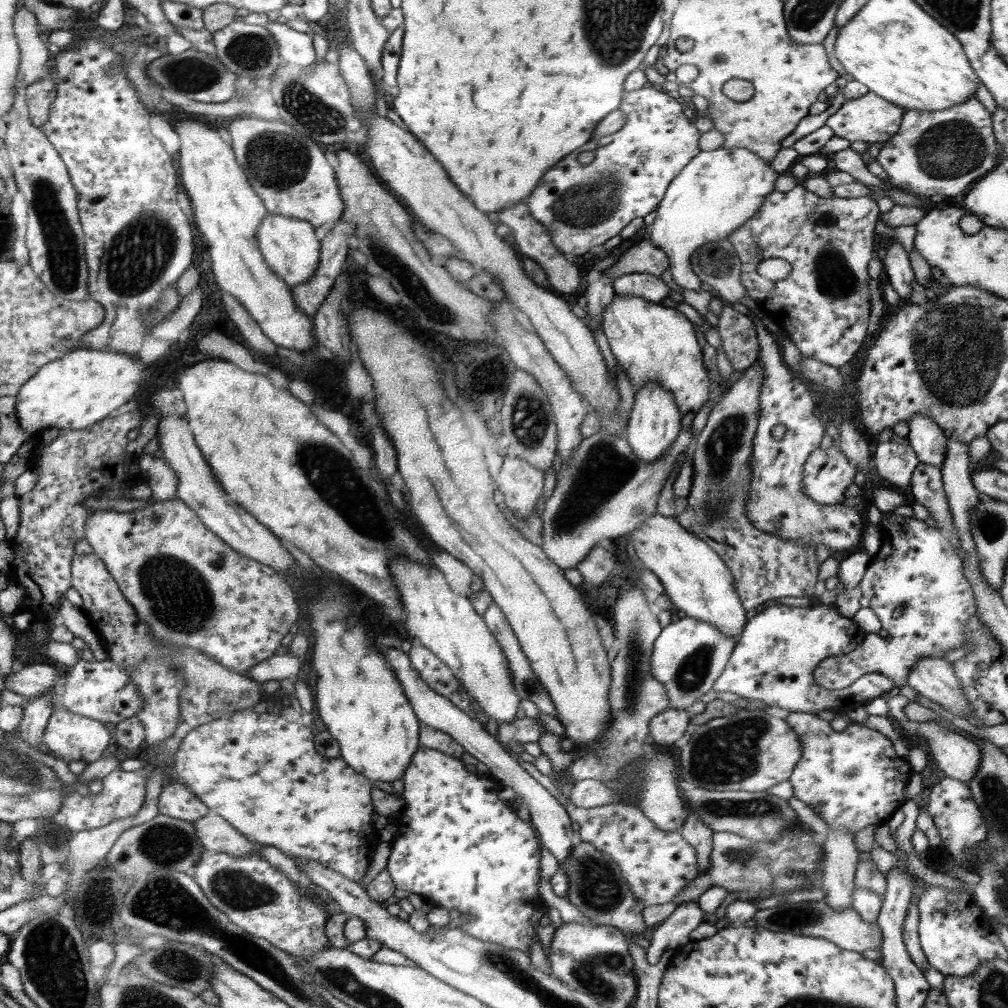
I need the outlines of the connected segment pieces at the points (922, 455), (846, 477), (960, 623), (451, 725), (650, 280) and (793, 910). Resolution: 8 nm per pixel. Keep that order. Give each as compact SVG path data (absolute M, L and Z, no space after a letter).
M916 413L910 422L908 422L908 426L909 433L906 437L909 439L909 444L913 448L918 461L942 470L942 464L946 460L946 450L948 450L947 436L942 432L938 424L936 424L936 421L928 415Z
M834 445L830 446L829 448L826 448L825 450L823 450L822 448L818 447L816 448L816 450L814 450L812 453L810 453L810 457L808 457L808 459L806 460L806 463L803 465L803 487L802 490L811 498L811 500L813 500L814 502L817 502L818 504L838 504L839 502L842 503L845 500L845 496L844 493L846 492L846 489L852 484L854 483L854 476L856 476L857 472L863 472L865 473L866 471L869 471L869 469L867 470L862 470L860 469L860 467L858 467L858 465L852 465L850 463L848 463L848 459L846 459L846 456L844 456L844 454L842 454L842 452L839 450L838 447L834 447Z
M892 515L891 517L886 517L884 520L882 520L881 530L883 533L883 545L881 546L879 552L874 557L872 557L871 563L868 565L865 575L859 582L859 585L861 586L863 596L865 596L870 601L870 608L874 610L876 616L878 616L880 619L880 622L882 623L881 628L884 628L884 630L886 630L889 635L887 638L881 638L876 634L867 635L852 652L846 653L845 655L830 656L818 663L813 672L813 679L826 690L846 688L847 686L850 686L857 678L864 676L866 673L870 674L871 672L879 672L881 676L893 680L896 687L908 685L908 675L910 674L911 668L917 664L918 659L921 658L921 656L943 658L945 652L948 652L948 650L962 647L963 644L965 644L967 637L965 624L967 624L968 619L971 616L974 616L975 612L977 612L975 596L972 592L971 584L968 582L968 579L963 573L963 562L958 556L958 553L954 550L952 543L949 541L949 538L946 535L943 535L938 529L926 525L924 521L915 519L913 517L900 518L898 515Z
M388 647L388 649L380 650L380 652L393 668L418 720L428 727L449 734L460 746L464 747L466 752L472 754L482 764L486 764L489 768L489 775L498 780L500 784L513 788L516 796L522 799L523 804L526 804L530 811L533 826L536 828L540 839L542 839L544 848L548 849L558 860L558 873L550 879L554 894L557 894L558 897L567 898L568 877L562 871L562 866L568 860L570 851L577 843L577 834L572 829L572 821L564 806L543 784L540 784L523 766L520 766L518 761L510 755L510 752L501 745L498 738L490 735L477 719L470 718L455 704L452 704L448 698L444 698L444 696L432 690L423 678L420 678L418 671L411 665L407 648L398 651Z
M626 273L613 280L618 296L639 296L654 304L673 304L672 290L660 276L650 273Z
M823 900L808 902L786 902L756 911L753 918L758 926L770 928L772 932L792 932L798 936L812 936L825 939L846 951L863 953L866 950L882 948L882 933L877 922L864 922L852 906L832 908Z

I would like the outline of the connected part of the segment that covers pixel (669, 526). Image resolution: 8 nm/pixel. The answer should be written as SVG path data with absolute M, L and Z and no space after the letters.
M654 513L647 518L636 530L630 532L634 542L634 549L638 560L645 568L658 576L665 594L679 610L680 615L689 616L712 626L717 626L725 636L739 636L746 624L746 612L740 604L735 587L735 580L726 563L718 556L718 553L710 548L703 540L700 540L693 532L682 528L676 517L666 517Z

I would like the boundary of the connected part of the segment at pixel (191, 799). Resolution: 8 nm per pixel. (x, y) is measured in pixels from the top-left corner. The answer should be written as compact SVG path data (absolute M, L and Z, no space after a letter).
M173 782L165 787L158 798L158 812L170 818L184 820L190 823L208 816L211 811L182 783Z

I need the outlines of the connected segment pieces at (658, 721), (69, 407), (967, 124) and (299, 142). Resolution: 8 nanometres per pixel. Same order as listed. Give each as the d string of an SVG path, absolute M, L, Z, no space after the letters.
M668 708L650 719L649 733L659 746L673 745L680 738L690 724L691 716L685 710Z
M77 349L42 366L19 390L16 416L22 430L36 439L46 428L83 430L128 403L152 372L152 364L112 351Z
M969 98L962 104L955 104L946 110L906 109L898 132L879 150L876 160L888 175L887 184L924 198L933 194L954 197L966 192L976 180L992 170L1000 160L1002 150L993 133L992 115L976 98Z
M243 115L233 120L227 127L232 137L235 159L244 171L255 193L262 198L268 213L291 216L305 220L312 226L322 226L326 223L336 223L341 220L344 205L340 189L332 166L328 163L327 155L314 140L300 134L289 124L279 121L260 120L254 116Z

